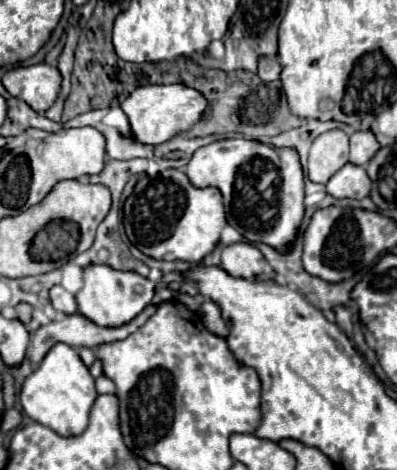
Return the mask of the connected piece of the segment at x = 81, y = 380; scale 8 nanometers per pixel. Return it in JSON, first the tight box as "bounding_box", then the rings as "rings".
{"bounding_box":[19,344,95,436],"rings":[[[57,344],[47,352],[39,368],[23,382],[19,394],[25,414],[35,422],[49,426],[61,436],[77,436],[87,428],[89,410],[95,398],[95,380],[89,374],[89,368],[79,358],[79,352],[65,344]]]}

